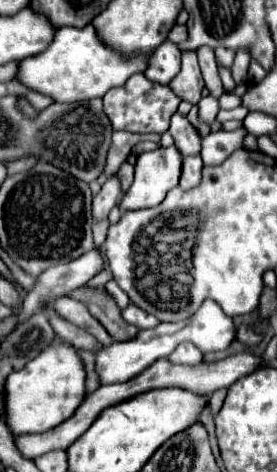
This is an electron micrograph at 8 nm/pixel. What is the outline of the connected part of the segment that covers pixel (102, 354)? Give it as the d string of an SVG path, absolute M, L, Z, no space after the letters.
M206 300L192 314L192 318L186 318L182 322L158 324L154 330L140 330L138 338L130 342L114 342L108 348L100 350L96 354L96 374L100 378L100 384L126 382L134 378L138 372L146 370L152 362L170 356L172 350L182 342L194 342L204 352L218 352L218 350L226 350L234 340L234 336L236 336L236 328L232 324L232 318L226 316L214 300Z

